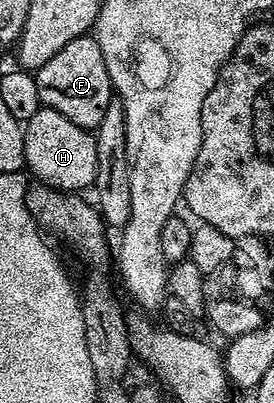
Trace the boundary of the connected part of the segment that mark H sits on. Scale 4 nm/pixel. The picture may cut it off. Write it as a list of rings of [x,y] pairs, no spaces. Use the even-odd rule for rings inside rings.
[[[42,106],[31,116],[31,120],[24,123],[25,131],[25,165],[28,173],[34,174],[38,183],[53,187],[56,190],[68,192],[85,192],[85,189],[92,187],[97,181],[97,140],[90,131],[79,128],[79,124],[71,124],[63,112],[55,112],[50,106]]]

